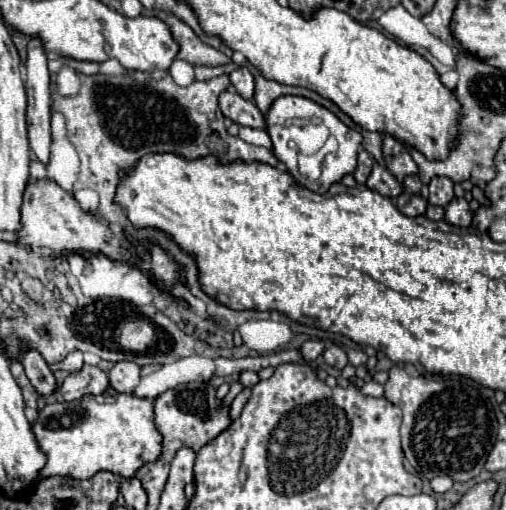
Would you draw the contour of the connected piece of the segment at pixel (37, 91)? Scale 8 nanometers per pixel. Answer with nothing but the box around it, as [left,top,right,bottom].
[26,38,50,162]

